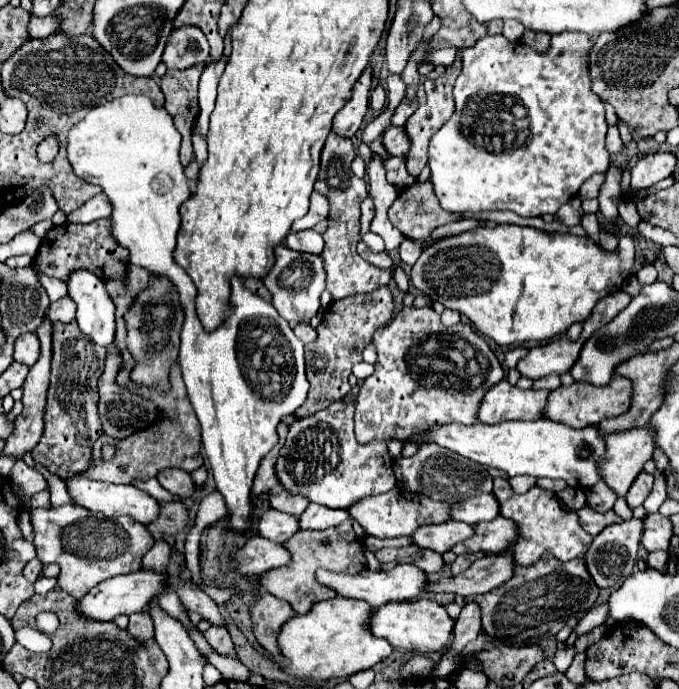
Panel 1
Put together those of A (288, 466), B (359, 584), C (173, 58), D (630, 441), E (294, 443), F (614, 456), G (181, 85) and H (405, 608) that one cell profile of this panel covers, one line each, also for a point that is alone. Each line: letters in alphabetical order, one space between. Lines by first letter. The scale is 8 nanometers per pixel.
A E
B
C
D F
G
H

